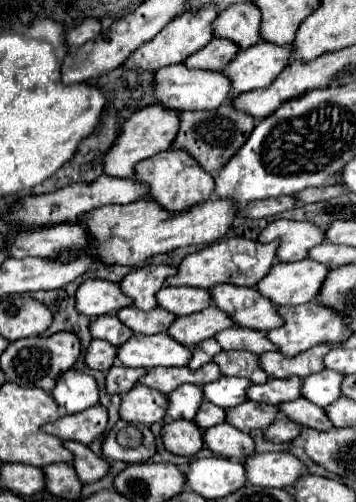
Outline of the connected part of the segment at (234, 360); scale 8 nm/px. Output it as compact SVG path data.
M222 350L220 354L216 354L214 362L220 366L224 376L250 378L254 384L264 384L268 380L268 374L260 366L260 356L246 350L236 350L236 352Z

